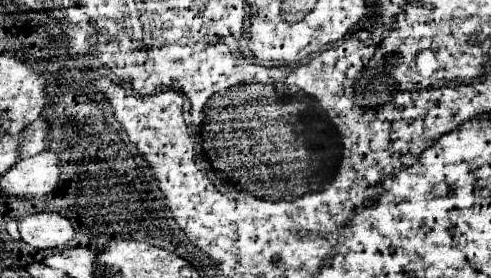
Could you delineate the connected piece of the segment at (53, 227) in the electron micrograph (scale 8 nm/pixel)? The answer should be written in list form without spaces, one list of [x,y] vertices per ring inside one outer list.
[[[32,213],[18,219],[22,241],[36,249],[62,249],[74,237],[74,227],[60,213]]]

